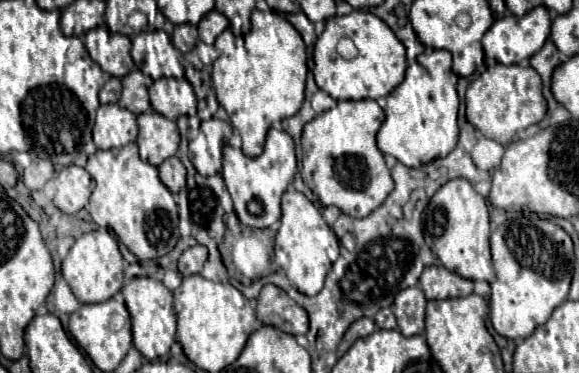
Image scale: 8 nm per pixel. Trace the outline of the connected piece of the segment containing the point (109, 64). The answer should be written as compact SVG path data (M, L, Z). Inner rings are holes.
M95 27L85 35L85 47L97 65L113 75L123 77L135 69L131 59L131 41L119 33L109 33L105 27Z

